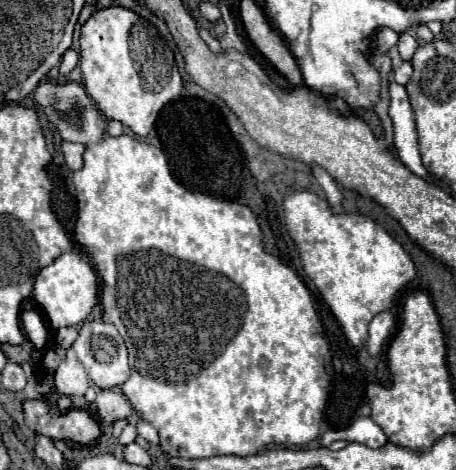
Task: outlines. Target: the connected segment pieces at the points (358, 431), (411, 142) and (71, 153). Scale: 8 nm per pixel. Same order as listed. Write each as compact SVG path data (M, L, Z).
M358 417L350 427L338 429L338 431L328 431L326 435L320 437L320 445L328 447L336 439L346 439L346 441L358 441L362 445L368 445L372 449L380 449L388 443L388 437L384 431L370 419L370 417Z
M390 83L388 87L390 95L390 107L388 115L394 123L394 145L398 149L400 161L418 177L428 179L430 173L420 161L418 153L418 141L416 141L416 125L414 125L414 111L408 101L408 93L402 85Z
M62 143L62 153L64 153L64 161L70 169L80 169L82 167L82 153L84 153L84 145L80 143Z

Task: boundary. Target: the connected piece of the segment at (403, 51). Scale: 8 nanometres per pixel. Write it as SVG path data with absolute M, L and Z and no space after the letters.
M400 33L400 39L398 39L398 51L400 51L400 57L404 61L410 61L414 51L418 47L418 41L410 35L410 33Z

